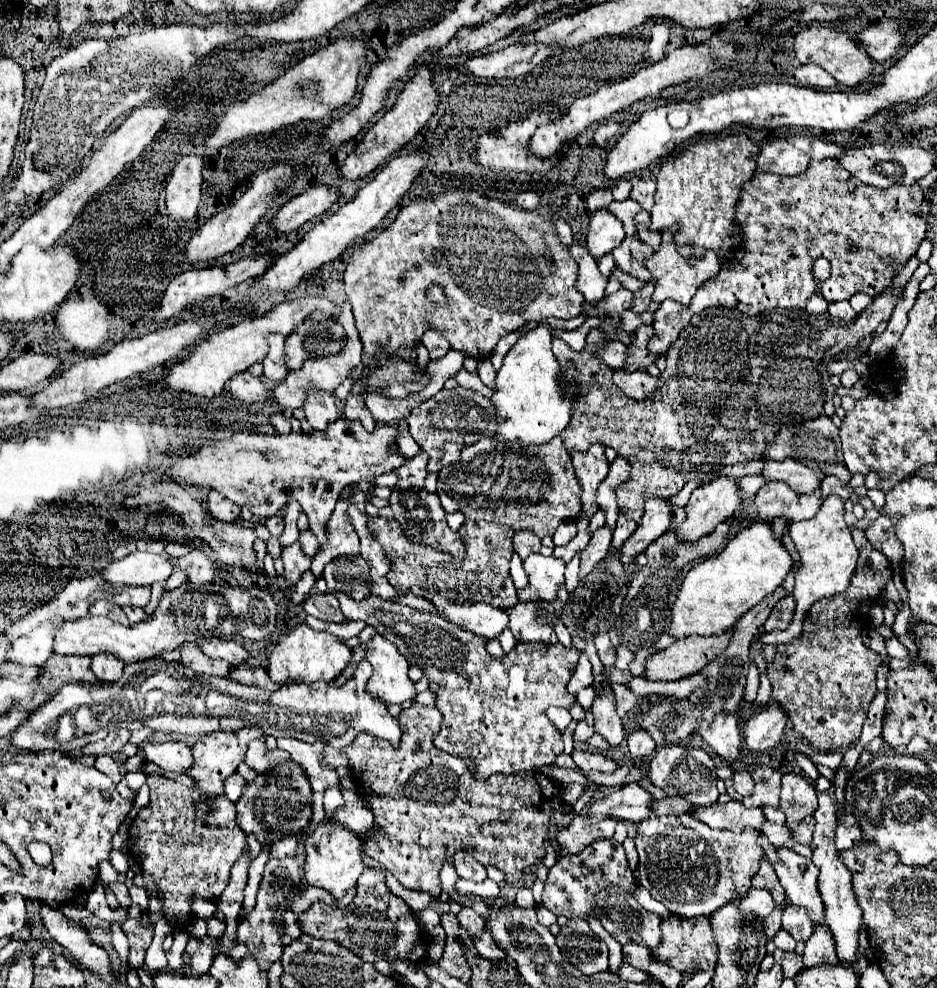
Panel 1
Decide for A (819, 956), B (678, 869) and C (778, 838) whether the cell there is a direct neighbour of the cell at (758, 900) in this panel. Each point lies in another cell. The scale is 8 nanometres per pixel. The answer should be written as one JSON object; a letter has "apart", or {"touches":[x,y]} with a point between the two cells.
{"A":"apart","B":{"touches":[747,894]},"C":"apart"}

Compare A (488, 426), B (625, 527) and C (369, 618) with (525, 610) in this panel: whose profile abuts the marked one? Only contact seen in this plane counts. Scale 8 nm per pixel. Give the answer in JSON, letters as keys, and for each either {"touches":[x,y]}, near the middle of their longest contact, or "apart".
{"A":"apart","B":"apart","C":{"touches":[533,642]}}

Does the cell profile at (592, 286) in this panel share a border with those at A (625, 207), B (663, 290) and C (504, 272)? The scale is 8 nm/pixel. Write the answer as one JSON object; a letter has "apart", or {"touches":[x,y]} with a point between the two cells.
{"A":"apart","B":"apart","C":{"touches":[577,274]}}

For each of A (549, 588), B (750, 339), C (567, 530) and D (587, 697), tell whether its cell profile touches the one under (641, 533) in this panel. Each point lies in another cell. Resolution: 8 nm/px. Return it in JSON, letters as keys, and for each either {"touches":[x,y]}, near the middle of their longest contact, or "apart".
{"A":"apart","B":{"touches":[647,500]},"C":"apart","D":"apart"}

